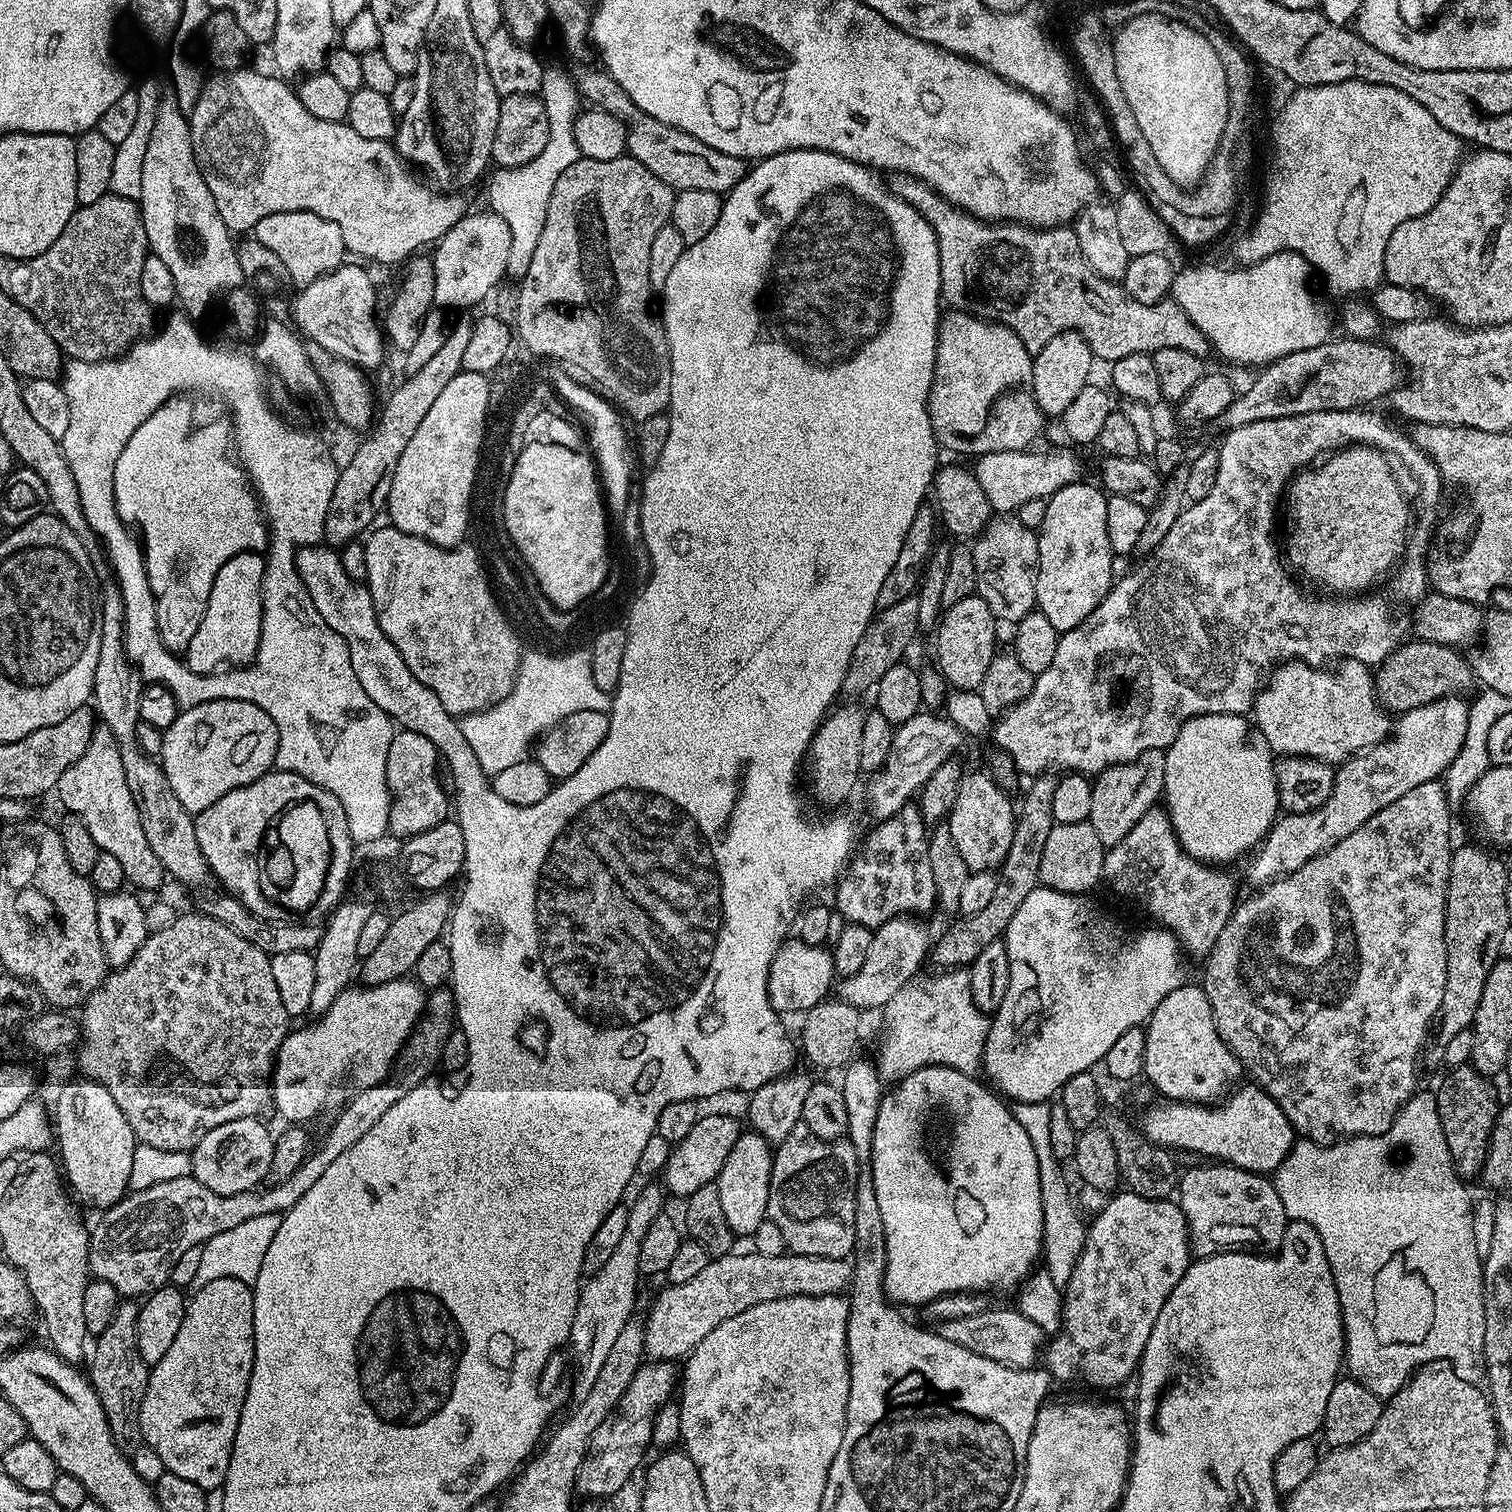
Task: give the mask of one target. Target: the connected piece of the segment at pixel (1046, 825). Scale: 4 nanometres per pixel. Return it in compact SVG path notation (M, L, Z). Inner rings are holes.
M1041 774L1031 781L1032 789L1024 796L1024 805L1019 805L1018 819L1016 821L1016 833L1014 842L1002 865L1004 880L997 883L994 890L994 898L986 905L986 910L978 910L978 914L965 918L956 918L956 921L944 932L940 941L935 941L930 952L930 960L937 964L940 970L963 969L974 962L990 942L1001 939L1004 931L1010 926L1010 918L1026 902L1026 894L1030 894L1040 879L1040 867L1042 866L1042 846L1046 846L1046 837L1050 835L1054 818L1054 786L1057 777L1052 774Z

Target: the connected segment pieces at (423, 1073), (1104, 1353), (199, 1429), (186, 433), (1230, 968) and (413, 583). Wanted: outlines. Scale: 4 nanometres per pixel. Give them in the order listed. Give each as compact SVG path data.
M444 986L429 991L426 996L426 1011L421 1015L416 1027L412 1029L408 1041L400 1049L398 1063L388 1073L388 1078L380 1084L375 1084L373 1088L360 1090L360 1093L345 1106L344 1113L333 1122L328 1137L320 1144L320 1149L316 1153L313 1151L288 1179L268 1186L272 1188L261 1187L256 1191L239 1192L233 1196L219 1196L214 1194L214 1190L206 1190L206 1186L202 1186L197 1180L183 1176L182 1178L174 1178L170 1182L158 1182L146 1190L129 1191L124 1199L119 1200L117 1204L103 1209L101 1216L104 1217L96 1225L91 1225L88 1237L89 1273L95 1279L114 1286L114 1290L119 1292L121 1297L140 1298L169 1283L174 1270L174 1262L178 1262L178 1258L182 1258L182 1254L186 1254L186 1250L189 1248L198 1247L214 1238L215 1235L234 1229L234 1226L239 1226L247 1219L262 1214L287 1212L289 1208L294 1206L294 1202L298 1202L298 1198L302 1198L302 1194L306 1194L306 1190L310 1190L310 1186L314 1186L314 1182L318 1182L318 1178L322 1178L326 1166L330 1166L330 1162L334 1162L334 1158L338 1158L338 1154L342 1154L342 1150L350 1150L350 1146L354 1146L354 1142L358 1142L358 1138L362 1138L362 1134L368 1133L374 1126L374 1122L378 1122L378 1118L382 1118L382 1114L386 1114L386 1110L390 1110L390 1106L394 1106L394 1102L398 1102L398 1098L406 1098L406 1094L410 1090L417 1088L422 1081L427 1080L437 1071L444 1037L449 1036L453 1030L453 993Z
M1127 1190L1117 1191L1109 1200L1112 1201L1087 1225L1085 1248L1082 1250L1080 1261L1074 1266L1074 1274L1070 1274L1067 1288L1063 1289L1062 1329L1064 1328L1064 1333L1053 1344L1051 1341L1046 1348L1046 1360L1048 1356L1049 1368L1047 1368L1047 1371L1053 1377L1056 1375L1060 1380L1085 1380L1086 1383L1093 1384L1096 1388L1116 1388L1123 1380L1128 1379L1131 1373L1132 1375L1135 1373L1146 1342L1150 1338L1150 1330L1154 1330L1154 1322L1158 1322L1158 1314L1162 1314L1162 1306L1166 1306L1166 1298L1170 1298L1174 1286L1182 1278L1182 1274L1190 1263L1188 1220L1185 1213L1181 1212L1179 1203L1173 1202L1171 1199L1151 1200L1150 1198L1142 1198Z
M230 1277L207 1282L201 1288L195 1289L192 1294L186 1304L182 1326L178 1326L178 1335L167 1348L166 1354L162 1354L162 1358L158 1358L158 1362L151 1365L148 1373L146 1394L142 1398L140 1407L140 1438L143 1443L148 1444L158 1453L158 1458L162 1458L166 1472L178 1474L178 1478L186 1478L189 1482L194 1482L194 1486L209 1490L221 1487L226 1478L226 1470L230 1466L230 1454L234 1446L234 1434L238 1434L238 1418L242 1418L242 1406L246 1402L246 1390L250 1386L250 1374L254 1366L254 1298L250 1285Z
M177 394L162 406L158 406L158 410L154 410L154 414L150 414L150 418L146 418L146 422L142 422L142 426L138 426L138 430L134 430L134 434L130 434L130 442L126 442L126 446L122 446L122 454L118 454L118 462L114 466L114 498L116 499L118 518L122 518L124 524L129 526L137 524L140 527L138 536L144 549L144 565L148 575L148 585L152 591L152 597L156 599L156 621L160 637L165 646L177 654L184 653L190 646L190 638L194 638L194 630L198 630L198 622L202 622L202 614L206 614L206 602L210 598L210 590L214 586L214 578L218 574L218 570L222 570L222 566L226 562L230 562L230 558L234 558L234 554L263 553L267 549L270 539L270 529L266 523L266 517L256 495L256 490L252 487L251 480L248 479L248 473L233 457L233 461L228 457L230 441L234 436L229 421L227 419L225 419L226 421L208 420L196 428L196 408L184 396L187 395Z
M1440 780L1422 782L1422 786L1414 786L1414 790L1410 790L1410 794L1402 794L1402 798L1398 798L1398 802L1390 802L1390 806L1378 810L1378 814L1374 814L1374 818L1370 818L1365 824L1358 826L1358 830L1354 830L1352 834L1342 838L1330 850L1326 850L1320 856L1316 856L1310 862L1306 862L1297 872L1292 872L1289 876L1282 876L1279 880L1273 880L1272 883L1263 885L1259 890L1253 891L1256 893L1249 900L1244 901L1243 899L1240 903L1237 903L1232 910L1231 918L1226 922L1226 926L1222 930L1222 934L1218 934L1218 942L1214 942L1212 952L1203 961L1204 980L1202 979L1202 987L1212 1007L1214 1022L1222 1042L1226 1042L1228 1049L1240 1059L1243 1071L1247 1075L1249 1072L1256 1079L1253 1081L1263 1088L1267 1092L1268 1097L1283 1110L1293 1129L1301 1137L1317 1142L1332 1142L1337 1138L1380 1136L1386 1130L1390 1130L1390 1126L1395 1122L1396 1115L1400 1113L1404 1103L1417 1091L1416 1060L1418 1064L1422 1056L1422 1049L1429 1039L1430 1029L1434 1024L1434 1017L1441 1011L1442 1005L1446 1000L1446 958L1448 955L1446 954L1446 938L1444 937L1444 911L1446 910L1446 898L1448 897L1450 862L1452 861L1454 851L1451 807L1453 808L1453 805L1450 803L1448 794L1445 792L1444 785Z
M391 526L379 528L369 531L363 541L366 550L366 583L370 590L370 598L374 602L378 626L382 626L386 638L390 638L390 642L394 642L398 654L402 654L402 662L406 662L406 666L410 666L410 674L414 674L414 678L418 678L418 682L422 682L422 686L430 686L430 690L434 690L434 694L438 694L438 702L442 702L442 706L446 706L448 713L457 718L468 716L471 712L481 712L483 708L491 708L499 700L506 698L506 694L510 694L516 681L522 647L520 648L520 640L516 637L511 622L504 617L504 612L500 609L498 602L500 600L490 583L485 561L479 551L468 542L455 548L440 548L436 544L431 544L429 540L423 540L414 534L406 534Z

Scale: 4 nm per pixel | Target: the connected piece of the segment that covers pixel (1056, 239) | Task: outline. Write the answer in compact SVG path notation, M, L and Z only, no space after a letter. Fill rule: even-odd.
M905 172L895 173L894 179L891 181L890 187L896 193L897 198L902 202L906 202L910 206L914 206L914 210L920 212L922 218L926 218L930 222L930 230L934 230L934 238L938 242L938 258L940 259L940 295L943 303L949 309L957 312L971 312L983 319L993 321L998 324L1005 324L1010 330L1014 330L1022 340L1022 346L1026 346L1026 350L1030 353L1037 353L1042 350L1042 346L1046 346L1046 342L1050 342L1050 338L1054 338L1059 332L1077 332L1082 334L1082 338L1086 338L1086 342L1090 346L1093 357L1097 361L1106 360L1113 362L1126 355L1135 352L1154 353L1158 350L1166 350L1173 348L1174 350L1186 350L1190 354L1204 358L1210 352L1210 345L1206 337L1200 332L1198 326L1187 317L1179 306L1171 298L1165 298L1157 302L1157 304L1143 304L1142 302L1134 302L1134 298L1130 298L1124 293L1123 287L1117 281L1103 280L1091 266L1086 262L1086 258L1082 254L1082 246L1078 246L1078 234L1075 227L1061 226L1058 228L1030 228L1027 224L1017 224L1015 222L989 222L987 220L979 220L977 216L971 216L965 212L963 208L956 207L946 198L942 198L930 186L926 186L926 182L922 182L918 178L908 176Z

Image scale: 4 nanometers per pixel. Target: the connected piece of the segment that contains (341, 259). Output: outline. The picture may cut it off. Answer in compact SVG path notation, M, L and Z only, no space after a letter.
M275 212L270 214L256 224L254 239L266 246L270 246L270 250L274 250L274 254L278 254L278 258L282 258L282 266L286 266L288 279L292 284L296 283L296 286L314 282L318 277L339 268L346 260L346 249L342 242L342 230L338 230L338 226L334 226L332 220L318 218L318 214L313 212Z

